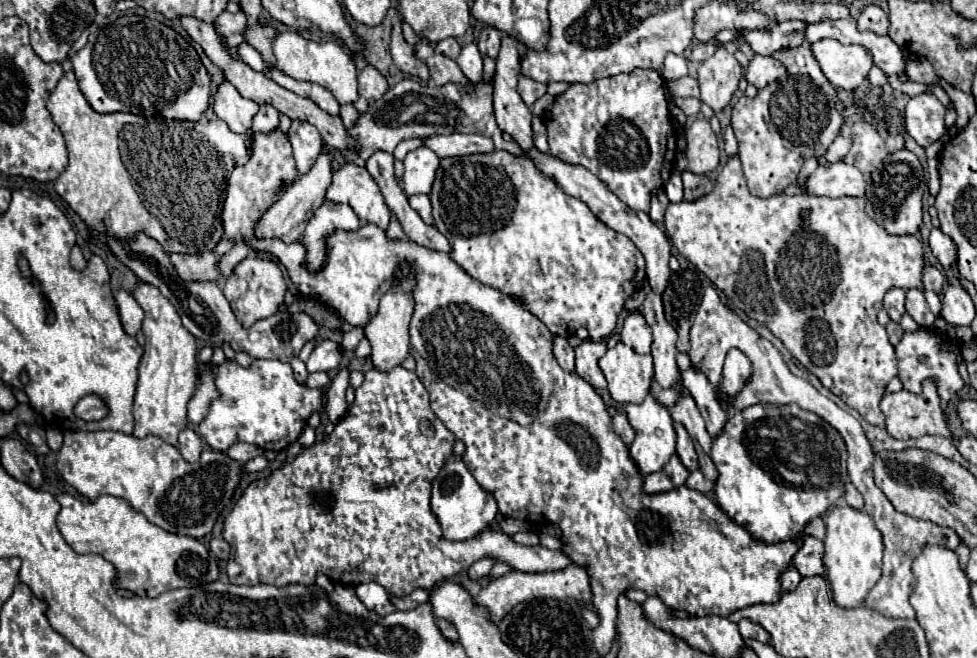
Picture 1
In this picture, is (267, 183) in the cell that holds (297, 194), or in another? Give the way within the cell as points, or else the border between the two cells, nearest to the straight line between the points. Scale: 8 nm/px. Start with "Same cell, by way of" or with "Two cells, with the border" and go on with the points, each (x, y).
Two cells, with the border (253, 239), (254, 225), (261, 219), (262, 213), (279, 200), (282, 191)

